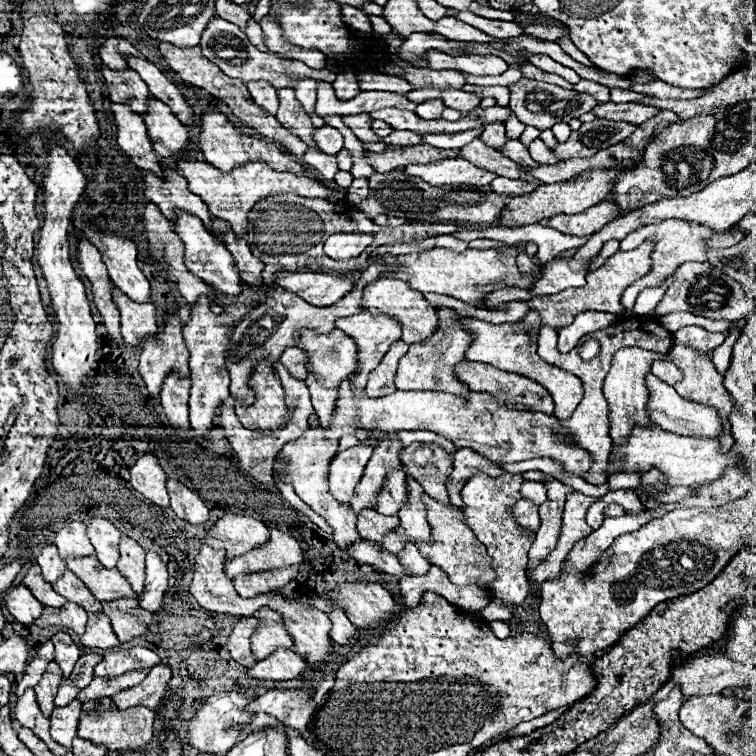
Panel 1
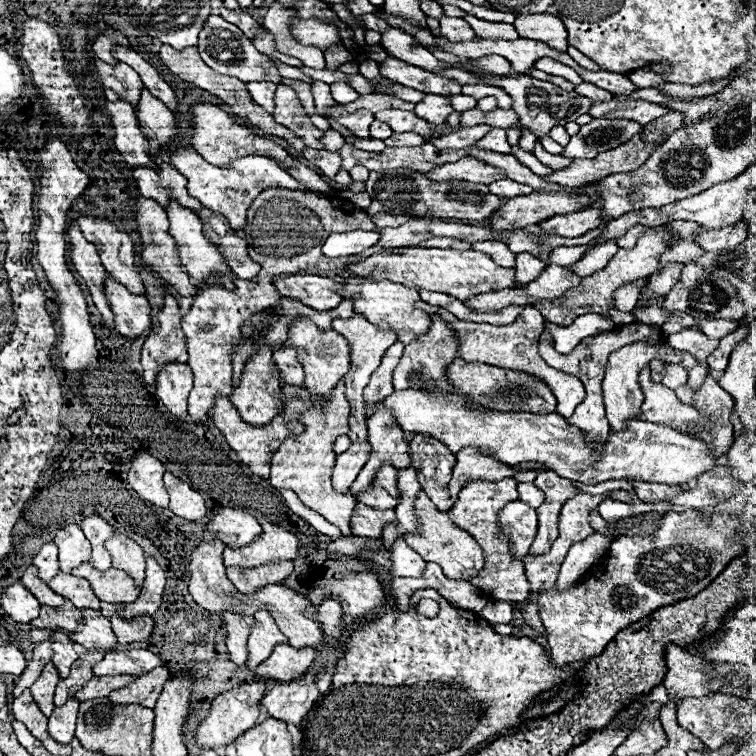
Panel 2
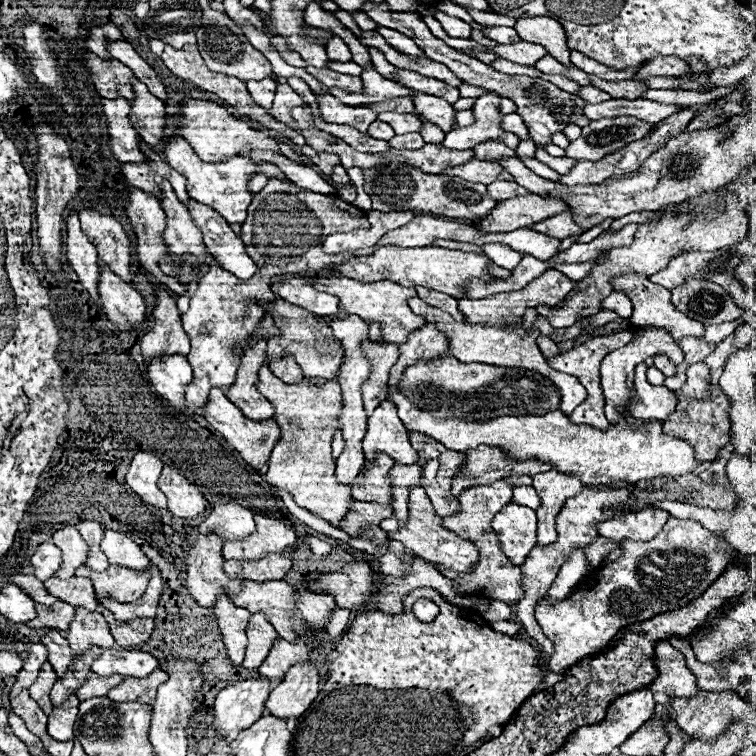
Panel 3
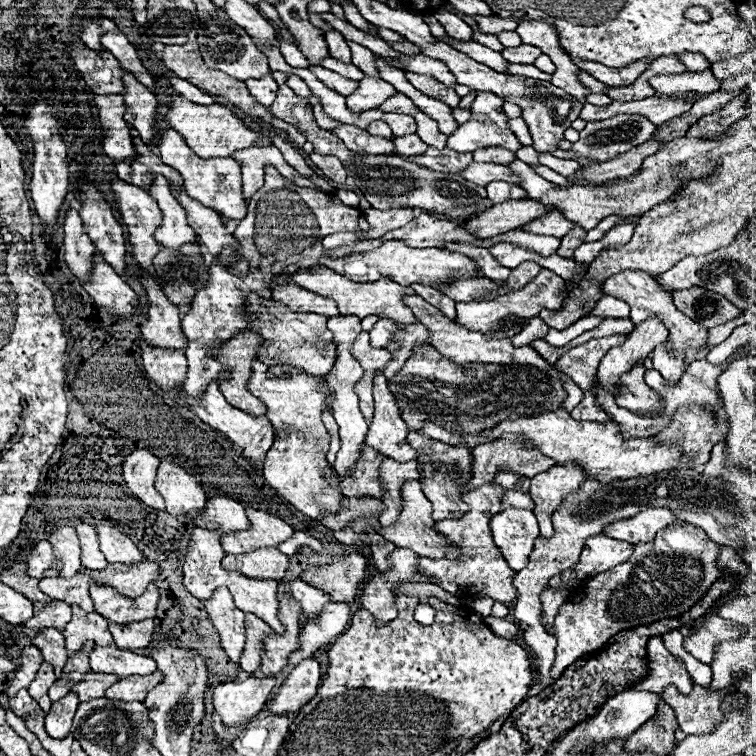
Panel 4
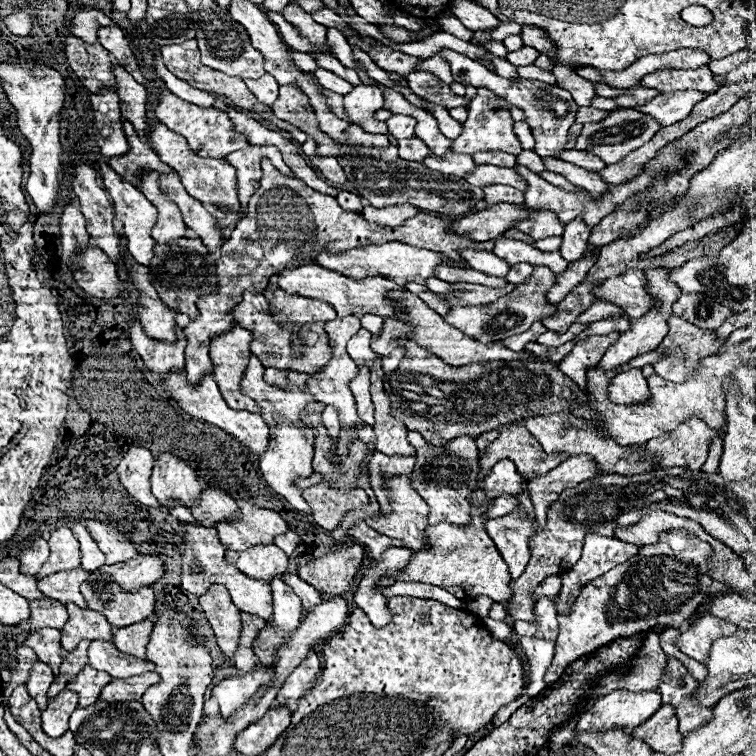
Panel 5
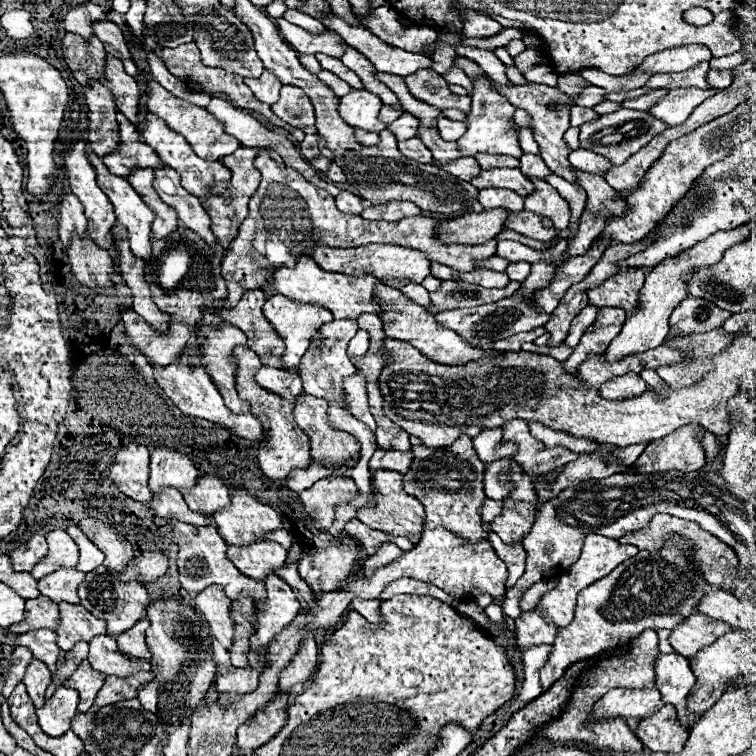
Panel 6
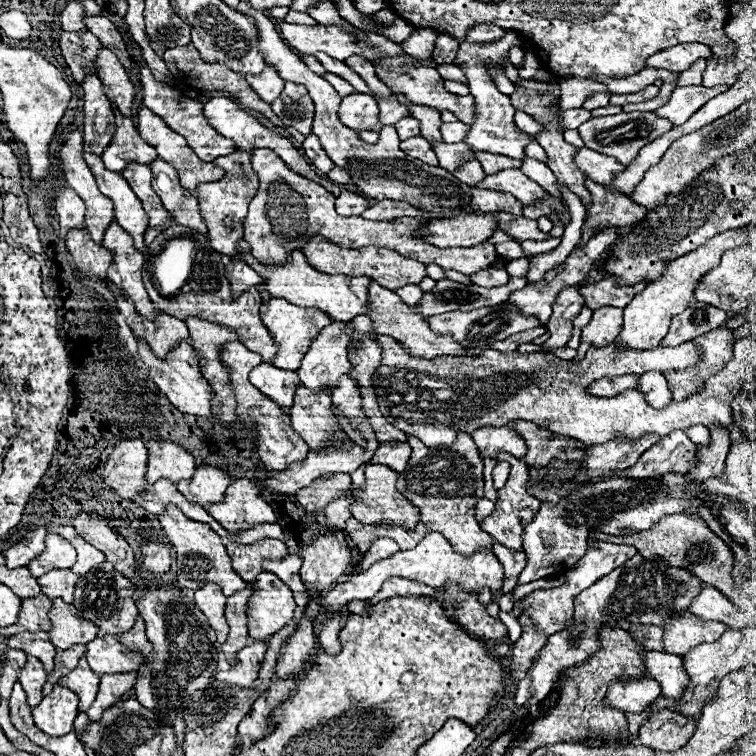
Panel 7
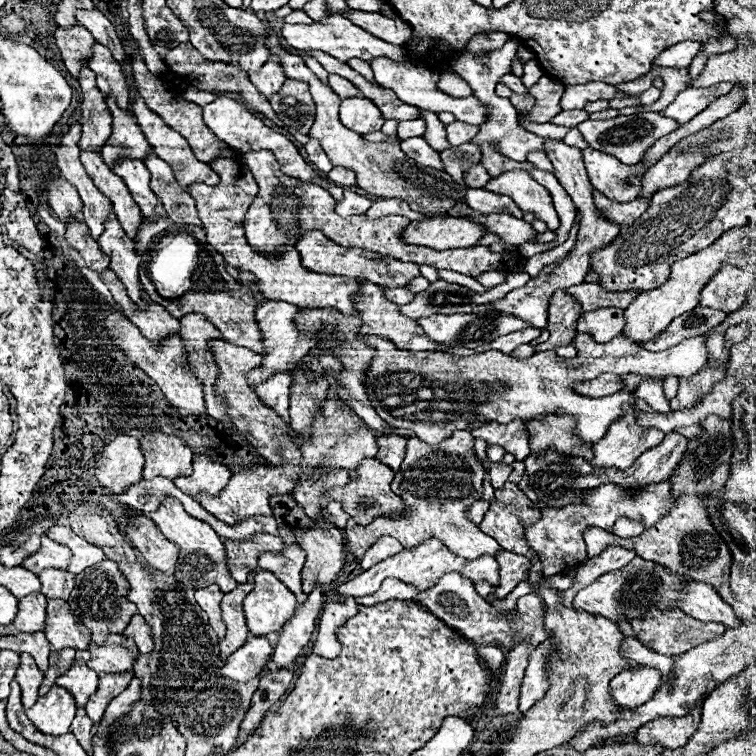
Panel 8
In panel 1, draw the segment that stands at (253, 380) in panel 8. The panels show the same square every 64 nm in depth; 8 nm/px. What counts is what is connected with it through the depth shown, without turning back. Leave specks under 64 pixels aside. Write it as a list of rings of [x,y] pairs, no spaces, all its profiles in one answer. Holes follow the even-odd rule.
[[[292,272],[290,276],[276,280],[278,286],[298,294],[314,306],[336,304],[346,292],[354,288],[354,282],[356,280],[344,274],[336,276],[326,272]]]

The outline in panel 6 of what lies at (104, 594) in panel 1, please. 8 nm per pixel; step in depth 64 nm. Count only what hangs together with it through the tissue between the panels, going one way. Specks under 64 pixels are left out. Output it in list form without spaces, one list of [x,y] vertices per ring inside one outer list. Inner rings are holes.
[[[144,552],[142,556],[128,562],[126,570],[118,574],[122,582],[152,582],[164,576],[168,570],[168,558],[162,552]]]

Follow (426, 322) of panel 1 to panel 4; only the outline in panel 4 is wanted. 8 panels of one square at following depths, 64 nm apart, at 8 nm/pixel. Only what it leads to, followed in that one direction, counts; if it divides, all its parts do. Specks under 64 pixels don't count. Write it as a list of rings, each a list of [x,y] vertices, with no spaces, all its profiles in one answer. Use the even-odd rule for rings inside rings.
[[[316,266],[310,270],[298,270],[296,274],[288,276],[288,282],[296,282],[298,286],[316,292],[320,296],[328,296],[332,300],[336,300],[340,314],[354,314],[358,318],[364,316],[380,316],[380,318],[388,318],[392,322],[396,322],[398,326],[408,326],[408,324],[416,324],[416,316],[412,316],[410,308],[404,304],[404,296],[414,294],[412,288],[400,286],[388,278],[380,278],[376,282],[352,282],[342,274],[336,274],[324,266]]]

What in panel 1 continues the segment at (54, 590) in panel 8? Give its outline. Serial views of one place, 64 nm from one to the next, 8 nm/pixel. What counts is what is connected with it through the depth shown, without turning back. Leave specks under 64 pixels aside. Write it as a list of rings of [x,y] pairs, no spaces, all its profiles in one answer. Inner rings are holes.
[[[70,570],[64,572],[64,576],[54,584],[54,590],[58,594],[62,594],[68,602],[74,602],[88,612],[96,612],[96,614],[102,612],[102,604],[90,594],[90,590],[84,586],[84,582],[78,576],[74,576],[74,572],[70,572]]]

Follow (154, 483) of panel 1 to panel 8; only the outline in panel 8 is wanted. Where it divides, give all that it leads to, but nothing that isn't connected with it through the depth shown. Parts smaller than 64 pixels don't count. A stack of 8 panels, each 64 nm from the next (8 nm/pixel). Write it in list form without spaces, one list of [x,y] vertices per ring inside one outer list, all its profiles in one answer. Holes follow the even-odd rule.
[[[126,434],[116,436],[104,446],[96,468],[96,476],[102,486],[116,494],[124,494],[130,486],[142,480],[144,454],[140,450],[140,440]]]

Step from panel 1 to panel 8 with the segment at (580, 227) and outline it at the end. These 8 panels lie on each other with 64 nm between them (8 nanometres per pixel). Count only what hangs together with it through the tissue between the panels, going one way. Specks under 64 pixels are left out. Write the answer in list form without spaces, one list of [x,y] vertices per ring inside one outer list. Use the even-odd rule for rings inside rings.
[[[488,214],[488,216],[472,216],[472,220],[482,222],[486,226],[488,232],[498,234],[506,244],[514,244],[520,246],[524,242],[536,240],[536,230],[532,228],[532,224],[508,216],[508,214]]]

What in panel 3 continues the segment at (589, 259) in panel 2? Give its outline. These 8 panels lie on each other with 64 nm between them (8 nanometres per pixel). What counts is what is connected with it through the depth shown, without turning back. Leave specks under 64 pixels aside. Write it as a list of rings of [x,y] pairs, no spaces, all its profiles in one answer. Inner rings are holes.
[[[604,250],[604,252],[600,252],[594,260],[590,260],[590,262],[580,262],[580,264],[550,264],[552,268],[558,268],[560,272],[564,272],[568,278],[572,278],[572,280],[582,280],[584,276],[588,276],[588,272],[596,266],[596,264],[600,264],[600,260],[604,260],[604,254],[608,254],[610,250]]]

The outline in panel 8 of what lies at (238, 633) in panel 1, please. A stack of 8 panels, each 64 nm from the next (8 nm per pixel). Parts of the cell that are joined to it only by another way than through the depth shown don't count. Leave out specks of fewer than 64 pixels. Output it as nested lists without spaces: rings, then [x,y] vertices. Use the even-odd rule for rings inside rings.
[[[210,584],[206,588],[200,588],[196,590],[196,602],[198,606],[208,614],[210,618],[210,626],[214,628],[214,632],[218,634],[218,638],[222,640],[224,638],[224,632],[226,632],[226,624],[222,622],[222,612],[220,612],[220,604],[222,604],[222,592],[220,588],[216,588],[216,584]]]

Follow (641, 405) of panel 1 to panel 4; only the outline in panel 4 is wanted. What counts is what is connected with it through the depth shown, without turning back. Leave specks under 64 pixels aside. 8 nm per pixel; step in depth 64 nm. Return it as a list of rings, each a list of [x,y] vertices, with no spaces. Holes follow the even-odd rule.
[[[648,318],[628,334],[628,340],[622,346],[612,348],[600,362],[598,380],[610,392],[616,394],[620,388],[620,376],[630,372],[640,360],[644,360],[658,344],[668,342],[668,330],[660,320]]]

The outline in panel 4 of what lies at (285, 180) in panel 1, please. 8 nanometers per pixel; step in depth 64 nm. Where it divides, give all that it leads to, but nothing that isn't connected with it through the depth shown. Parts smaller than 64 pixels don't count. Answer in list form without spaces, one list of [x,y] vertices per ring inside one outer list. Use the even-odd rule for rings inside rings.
[[[166,130],[156,142],[160,148],[160,158],[164,164],[172,166],[184,176],[184,190],[190,198],[202,202],[208,208],[214,208],[228,220],[242,220],[246,216],[248,200],[240,192],[240,168],[242,164],[230,158],[224,160],[200,160],[184,142],[176,130]]]

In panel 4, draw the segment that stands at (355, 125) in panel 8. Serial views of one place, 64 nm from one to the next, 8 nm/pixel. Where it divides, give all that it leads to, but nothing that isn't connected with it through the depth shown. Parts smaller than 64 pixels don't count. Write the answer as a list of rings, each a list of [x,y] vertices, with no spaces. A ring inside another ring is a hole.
[[[364,76],[360,80],[360,86],[354,94],[346,96],[346,106],[354,112],[364,112],[364,110],[372,110],[378,108],[388,96],[396,94],[398,90],[394,86],[390,86],[388,82],[384,82],[378,76]],[[376,120],[376,122],[372,122],[372,125],[369,125],[366,128],[366,131],[372,135],[382,136],[385,138],[392,138],[393,134],[390,128],[388,128],[388,124],[382,124],[382,120]]]

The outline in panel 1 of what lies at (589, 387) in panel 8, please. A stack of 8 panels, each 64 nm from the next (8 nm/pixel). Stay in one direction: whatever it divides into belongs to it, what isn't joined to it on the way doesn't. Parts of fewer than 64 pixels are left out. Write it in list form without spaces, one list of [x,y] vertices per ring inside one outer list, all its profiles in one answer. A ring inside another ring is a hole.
[[[648,374],[646,376],[646,384],[650,388],[650,402],[648,402],[648,412],[652,414],[650,418],[664,430],[668,432],[676,432],[680,436],[700,436],[700,438],[716,438],[722,434],[724,426],[720,422],[720,416],[716,412],[716,408],[712,406],[704,406],[692,400],[684,400],[678,392],[674,392],[672,386],[668,386],[666,382],[662,382],[660,378]]]

